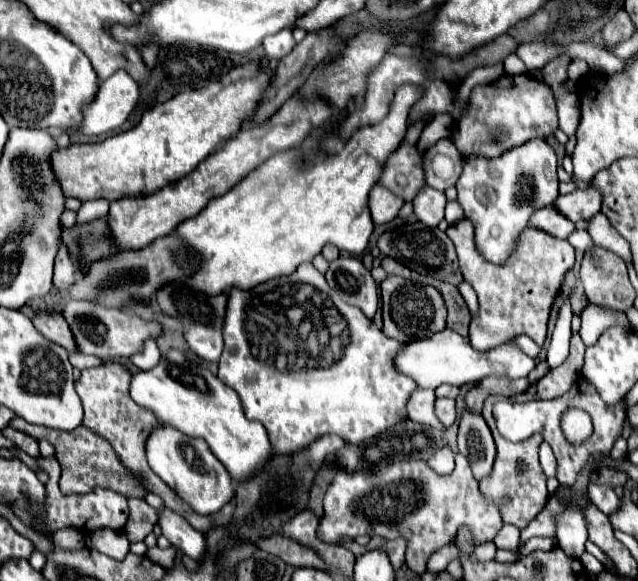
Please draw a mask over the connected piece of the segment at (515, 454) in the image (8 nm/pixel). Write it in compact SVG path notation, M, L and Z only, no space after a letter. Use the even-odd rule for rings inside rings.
M495 427L491 429L491 433L497 443L497 459L495 459L495 467L491 475L481 481L481 493L495 503L509 497L509 501L501 505L503 523L511 523L511 525L517 525L519 529L525 529L537 517L537 513L545 507L549 499L549 493L545 487L545 475L541 471L539 457L537 457L543 437L541 433L535 433L521 443L511 443L511 441L505 441L505 437L501 437Z

